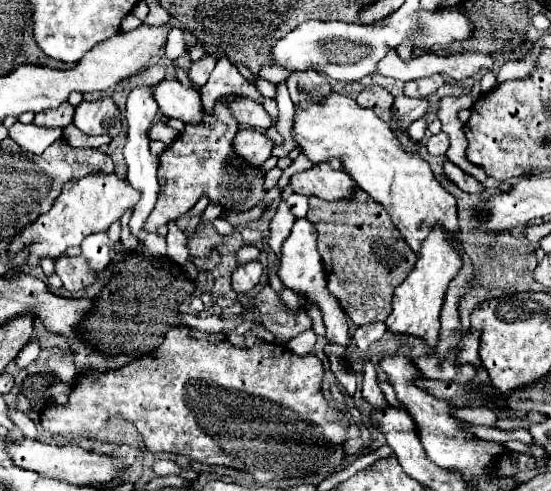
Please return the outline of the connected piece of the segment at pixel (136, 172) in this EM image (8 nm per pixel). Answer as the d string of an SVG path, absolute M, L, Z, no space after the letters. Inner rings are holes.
M136 86L130 96L128 96L128 102L126 102L126 120L128 120L128 142L124 146L124 158L126 158L126 164L128 164L128 182L142 192L142 198L140 202L134 206L132 210L132 218L130 218L130 230L132 234L148 248L148 252L152 256L166 256L166 238L160 236L158 233L142 232L142 224L148 216L148 210L154 208L156 200L158 200L158 158L154 158L150 154L150 138L148 138L148 128L152 126L154 118L156 118L156 112L158 112L158 104L154 100L154 86Z

